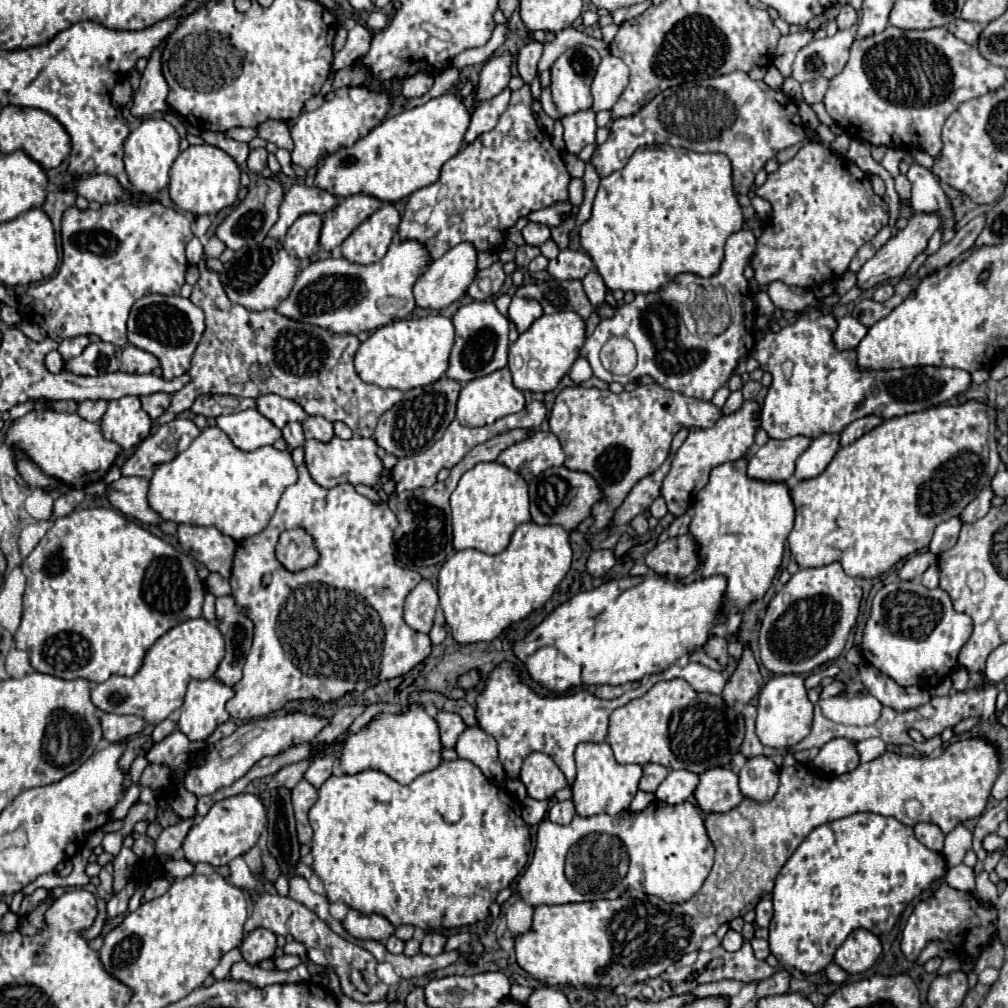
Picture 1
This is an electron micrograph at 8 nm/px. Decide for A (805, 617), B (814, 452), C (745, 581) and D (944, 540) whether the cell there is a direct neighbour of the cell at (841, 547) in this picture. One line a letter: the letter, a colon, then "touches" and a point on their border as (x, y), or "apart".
A: touches (829, 563)
B: touches (821, 471)
C: touches (794, 513)
D: touches (937, 525)

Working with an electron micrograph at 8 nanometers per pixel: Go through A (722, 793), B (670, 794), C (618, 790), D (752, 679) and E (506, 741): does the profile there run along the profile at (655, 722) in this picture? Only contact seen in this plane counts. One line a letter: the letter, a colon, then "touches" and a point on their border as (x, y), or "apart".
A: touches (713, 768)
B: touches (685, 769)
C: touches (616, 758)
D: touches (727, 702)
E: touches (650, 688)

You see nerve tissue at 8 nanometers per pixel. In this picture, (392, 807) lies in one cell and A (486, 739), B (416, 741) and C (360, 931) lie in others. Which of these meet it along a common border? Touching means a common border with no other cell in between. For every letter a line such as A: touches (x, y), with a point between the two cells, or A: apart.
A: touches (481, 771)
B: touches (392, 777)
C: touches (374, 913)

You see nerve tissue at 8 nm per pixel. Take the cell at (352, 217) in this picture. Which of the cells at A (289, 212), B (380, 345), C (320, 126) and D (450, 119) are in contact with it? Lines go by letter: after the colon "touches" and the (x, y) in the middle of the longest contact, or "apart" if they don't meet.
A: touches (332, 208)
B: apart
C: apart
D: touches (363, 194)

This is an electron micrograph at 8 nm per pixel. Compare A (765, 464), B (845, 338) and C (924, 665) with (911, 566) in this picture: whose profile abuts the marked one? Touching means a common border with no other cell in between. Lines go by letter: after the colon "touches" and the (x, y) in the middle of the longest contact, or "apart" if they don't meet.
A: apart
B: apart
C: touches (907, 580)

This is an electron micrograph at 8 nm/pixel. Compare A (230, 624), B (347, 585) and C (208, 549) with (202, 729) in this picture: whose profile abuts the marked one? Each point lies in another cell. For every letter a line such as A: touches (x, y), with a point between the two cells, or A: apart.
A: touches (222, 681)
B: touches (228, 701)
C: apart

